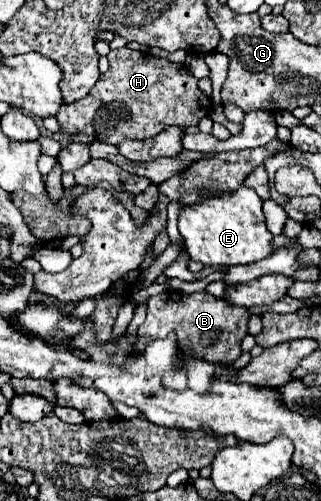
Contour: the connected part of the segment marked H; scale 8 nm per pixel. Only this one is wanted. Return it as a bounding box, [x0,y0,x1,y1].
[56,46,210,146]

